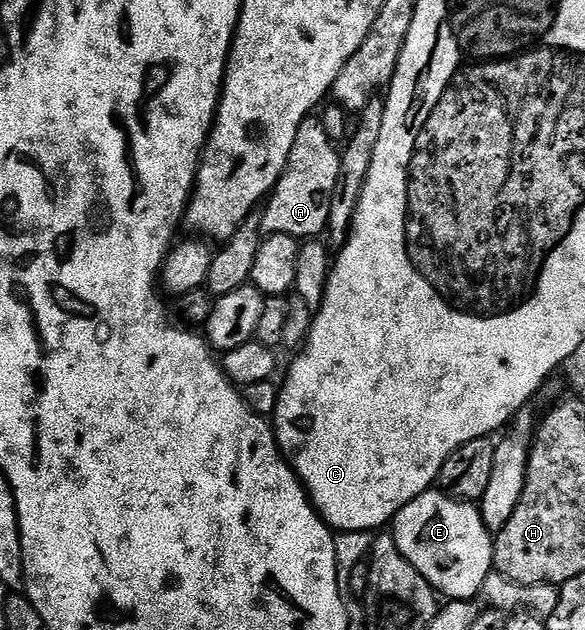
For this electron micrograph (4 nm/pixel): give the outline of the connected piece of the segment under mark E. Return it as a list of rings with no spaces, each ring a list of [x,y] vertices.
[[[439,491],[418,495],[390,525],[398,551],[425,577],[441,598],[472,601],[481,596],[486,579],[494,571],[492,542],[494,535],[482,523],[479,508],[471,501],[455,501]]]

